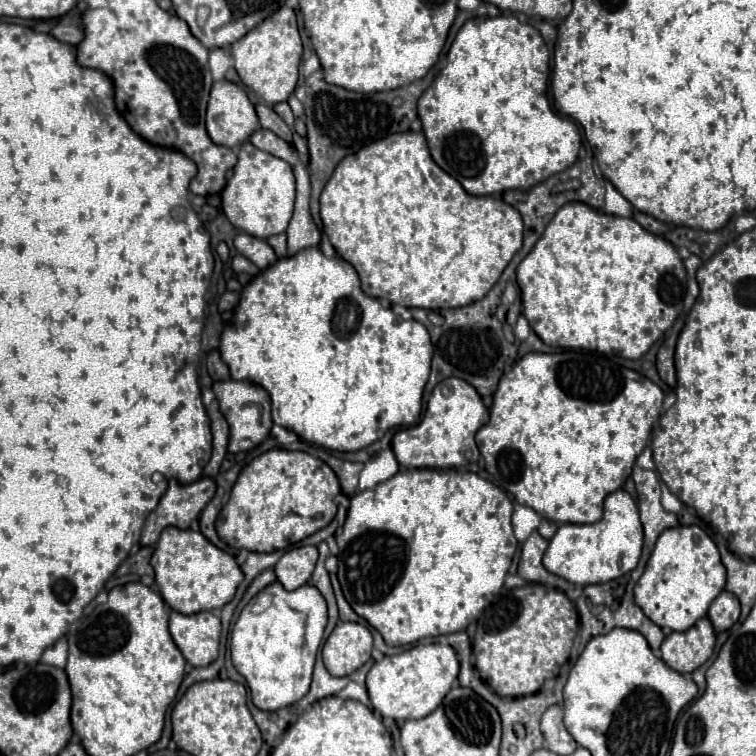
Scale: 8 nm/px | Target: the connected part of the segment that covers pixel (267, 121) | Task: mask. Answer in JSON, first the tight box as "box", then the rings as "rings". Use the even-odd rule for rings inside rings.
{"box":[255,104,291,142],"rings":[[[257,104],[255,110],[257,110],[259,122],[261,122],[263,128],[267,128],[267,130],[275,132],[277,136],[281,136],[283,140],[291,142],[291,130],[289,130],[289,126],[287,126],[287,124],[285,124],[285,122],[283,122],[283,120],[269,108],[269,106],[265,106],[265,104]]]}

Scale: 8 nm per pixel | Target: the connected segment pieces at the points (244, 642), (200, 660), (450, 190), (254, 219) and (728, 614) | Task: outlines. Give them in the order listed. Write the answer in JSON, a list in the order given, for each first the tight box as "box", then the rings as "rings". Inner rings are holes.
[{"box":[231,582,327,712],"rings":[[[279,582],[267,586],[243,608],[231,632],[231,660],[247,680],[251,700],[259,710],[275,712],[309,692],[317,650],[327,624],[325,598],[315,586],[287,592]]]},{"box":[169,612,221,666],"rings":[[[171,612],[169,632],[191,666],[207,666],[217,658],[221,620],[213,612]]]},{"box":[321,132,523,310],"rings":[[[403,132],[403,134],[391,134],[383,140],[377,140],[365,148],[361,148],[355,154],[345,156],[333,176],[329,178],[329,182],[325,184],[323,192],[321,192],[321,222],[323,222],[323,232],[327,234],[329,242],[333,244],[335,252],[349,262],[359,278],[361,278],[361,288],[367,296],[373,296],[377,300],[389,300],[391,304],[401,304],[405,308],[425,308],[425,310],[439,310],[439,308],[461,308],[467,306],[471,302],[481,300],[491,286],[499,280],[501,272],[505,270],[505,266],[509,264],[509,260],[513,258],[513,254],[523,246],[523,220],[521,214],[509,206],[503,200],[497,200],[493,196],[471,196],[463,190],[463,186],[451,178],[447,172],[443,172],[431,158],[429,148],[427,148],[427,140],[423,136],[423,132]]]},{"box":[221,142,295,238],"rings":[[[245,142],[239,148],[239,160],[233,168],[233,176],[221,192],[223,198],[223,212],[227,220],[247,234],[255,238],[269,238],[287,230],[289,220],[293,216],[295,204],[295,176],[291,166],[259,148],[251,142]]]},{"box":[709,590,739,632],"rings":[[[723,590],[709,606],[709,620],[715,628],[715,632],[729,630],[739,620],[739,602],[733,594]]]}]

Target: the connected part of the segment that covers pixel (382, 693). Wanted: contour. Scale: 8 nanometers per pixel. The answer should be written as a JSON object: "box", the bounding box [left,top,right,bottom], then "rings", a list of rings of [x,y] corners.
{"box":[367,644,459,720],"rings":[[[419,644],[401,654],[385,656],[381,662],[375,662],[367,672],[367,690],[373,708],[383,718],[393,720],[425,718],[443,702],[457,674],[459,674],[459,660],[451,646]]]}

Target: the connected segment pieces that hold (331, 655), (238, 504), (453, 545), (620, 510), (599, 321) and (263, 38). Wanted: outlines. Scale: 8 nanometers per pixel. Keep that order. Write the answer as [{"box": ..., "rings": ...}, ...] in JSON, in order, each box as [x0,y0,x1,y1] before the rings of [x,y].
[{"box":[323,622,373,676],"rings":[[[339,622],[323,644],[323,662],[329,674],[345,676],[361,668],[373,650],[373,638],[367,626],[357,622]]]},{"box":[216,448,339,550],"rings":[[[273,448],[241,470],[229,502],[217,516],[216,531],[225,544],[237,550],[283,550],[325,528],[335,518],[337,494],[339,480],[323,460],[307,452]]]},{"box":[337,468,517,646],"rings":[[[421,468],[421,470],[399,470],[391,480],[381,482],[375,490],[363,490],[351,496],[351,506],[347,510],[347,520],[343,526],[341,536],[337,536],[339,546],[339,582],[343,588],[343,594],[349,602],[349,606],[365,618],[385,640],[389,646],[405,646],[413,644],[427,636],[441,636],[441,634],[453,634],[465,630],[497,596],[497,592],[503,586],[505,574],[511,566],[513,554],[517,550],[517,538],[511,528],[511,514],[513,514],[513,502],[511,498],[499,490],[495,484],[479,478],[473,472],[457,472],[457,470],[437,470],[437,468]]]},{"box":[543,490,643,584],"rings":[[[615,490],[605,498],[603,518],[595,524],[563,524],[551,538],[543,556],[543,566],[571,584],[605,584],[631,572],[641,556],[643,526],[633,498],[625,490]]]},{"box":[517,202,687,360],"rings":[[[569,202],[565,206],[561,206],[561,210],[557,210],[557,214],[553,216],[553,220],[549,222],[549,226],[545,228],[543,236],[537,240],[537,244],[533,246],[533,250],[523,258],[523,262],[517,266],[517,284],[521,290],[521,302],[523,302],[523,316],[529,320],[531,330],[547,344],[547,346],[555,346],[555,348],[585,348],[585,350],[593,350],[593,352],[603,352],[603,354],[611,354],[611,352],[619,352],[623,358],[631,358],[637,360],[641,358],[675,322],[675,318],[681,314],[683,310],[683,300],[685,300],[685,292],[687,292],[687,284],[685,284],[685,266],[683,260],[677,254],[677,248],[667,242],[661,236],[655,236],[651,232],[647,232],[639,222],[635,222],[633,218],[621,218],[621,216],[609,216],[603,214],[601,210],[595,210],[591,206],[585,206],[583,202]]]},{"box":[231,6,301,104],"rings":[[[281,6],[273,16],[265,18],[261,24],[257,24],[249,34],[245,34],[241,40],[237,40],[231,46],[231,54],[235,60],[235,70],[243,84],[253,88],[265,102],[279,104],[285,102],[299,80],[299,62],[301,62],[301,38],[297,30],[295,12],[287,6]]]}]

